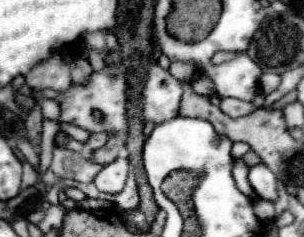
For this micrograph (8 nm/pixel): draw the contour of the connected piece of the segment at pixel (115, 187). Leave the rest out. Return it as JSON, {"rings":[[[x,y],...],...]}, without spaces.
{"rings":[[[117,158],[115,162],[103,166],[103,170],[97,174],[95,178],[95,186],[101,192],[109,192],[109,194],[117,194],[123,190],[125,180],[127,180],[127,172],[129,172],[129,162],[125,158]]]}

